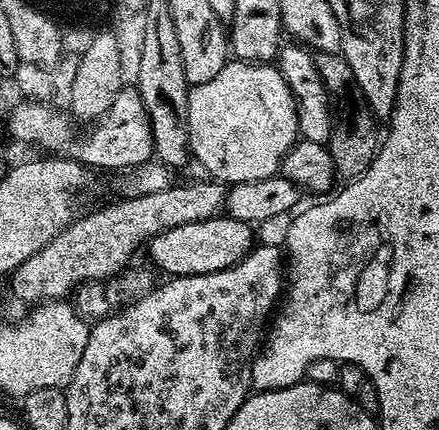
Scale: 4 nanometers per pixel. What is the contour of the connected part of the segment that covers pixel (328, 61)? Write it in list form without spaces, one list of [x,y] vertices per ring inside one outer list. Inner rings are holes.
[[[317,51],[315,56],[322,81],[327,87],[334,89],[334,122],[326,146],[334,161],[337,176],[341,180],[351,181],[366,173],[366,169],[370,169],[374,161],[378,150],[378,120],[370,109],[368,98],[362,93],[358,81],[354,81],[354,69],[350,69],[346,57],[334,51]]]

